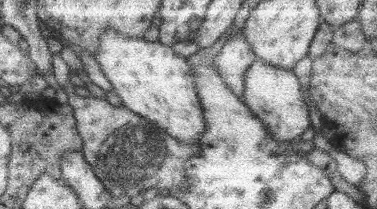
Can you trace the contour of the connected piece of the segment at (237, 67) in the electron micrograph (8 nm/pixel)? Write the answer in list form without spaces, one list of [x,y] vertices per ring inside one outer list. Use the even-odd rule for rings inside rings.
[[[237,33],[223,43],[223,47],[213,57],[212,66],[227,87],[231,88],[231,92],[241,98],[243,75],[254,59],[252,48],[246,44],[242,33]]]

